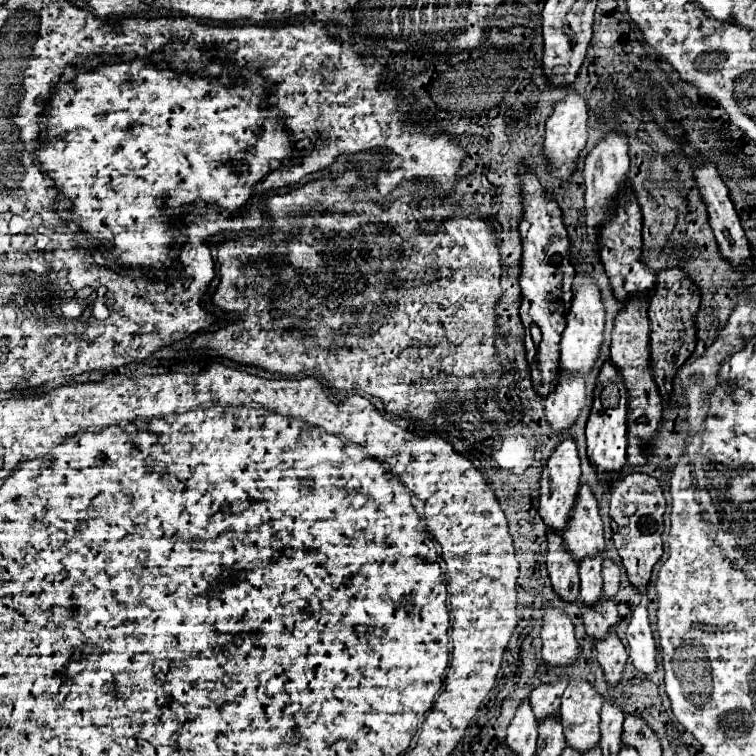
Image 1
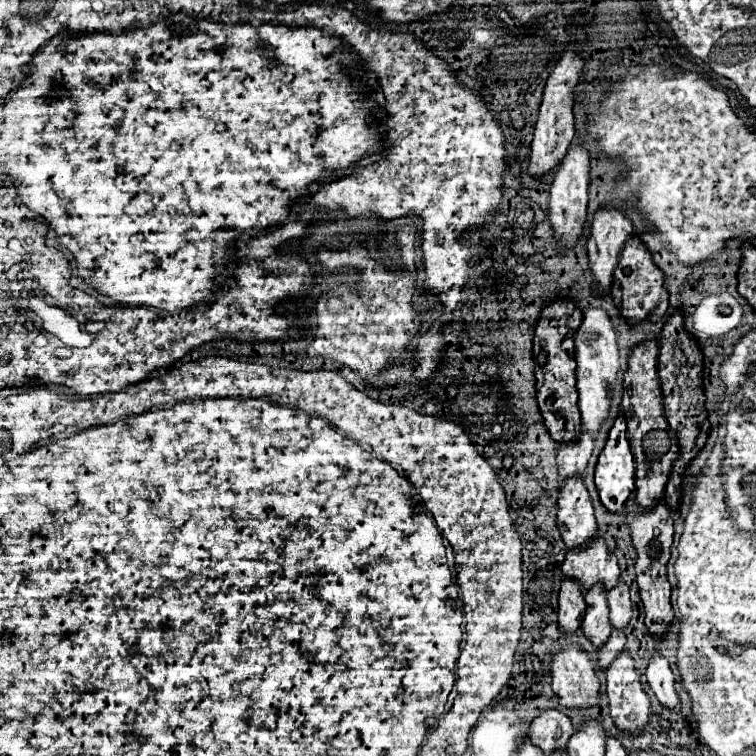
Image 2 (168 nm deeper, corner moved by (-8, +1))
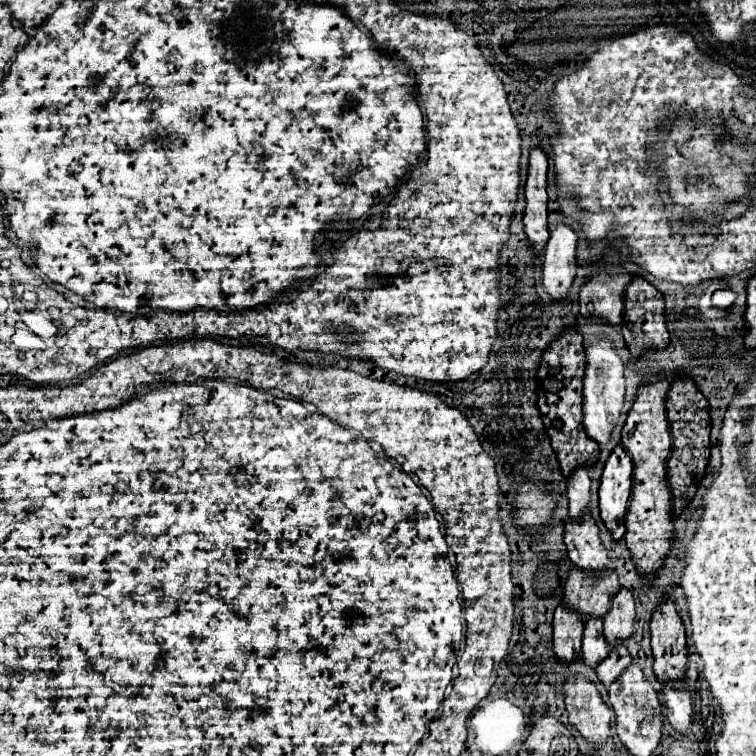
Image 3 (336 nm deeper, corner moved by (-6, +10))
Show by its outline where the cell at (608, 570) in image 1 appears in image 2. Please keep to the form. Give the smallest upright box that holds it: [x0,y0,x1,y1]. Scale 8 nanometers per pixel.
[608,579,632,629]

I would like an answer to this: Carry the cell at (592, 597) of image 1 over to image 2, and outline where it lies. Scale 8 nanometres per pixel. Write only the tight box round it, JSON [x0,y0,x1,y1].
[582,585,612,647]

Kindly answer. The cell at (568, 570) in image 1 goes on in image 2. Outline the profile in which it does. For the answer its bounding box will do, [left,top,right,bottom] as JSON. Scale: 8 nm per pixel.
[558,577,584,633]

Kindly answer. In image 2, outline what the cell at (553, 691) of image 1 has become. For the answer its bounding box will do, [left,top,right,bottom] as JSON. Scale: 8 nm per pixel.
[528,709,574,755]

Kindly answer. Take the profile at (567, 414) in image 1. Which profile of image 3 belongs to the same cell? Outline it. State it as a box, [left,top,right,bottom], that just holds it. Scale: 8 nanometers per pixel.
[568,468,590,520]

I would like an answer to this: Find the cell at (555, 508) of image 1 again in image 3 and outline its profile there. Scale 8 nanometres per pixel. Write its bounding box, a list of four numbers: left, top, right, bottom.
[564,514,610,576]

